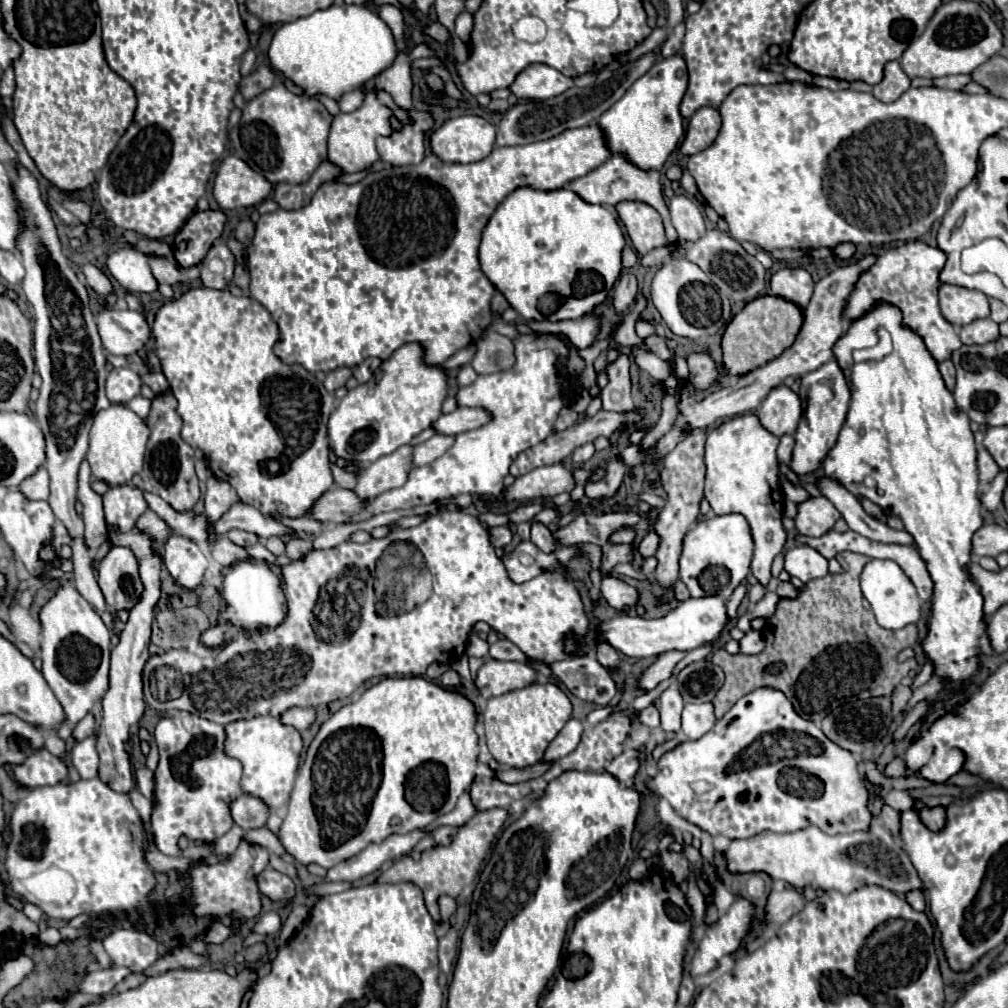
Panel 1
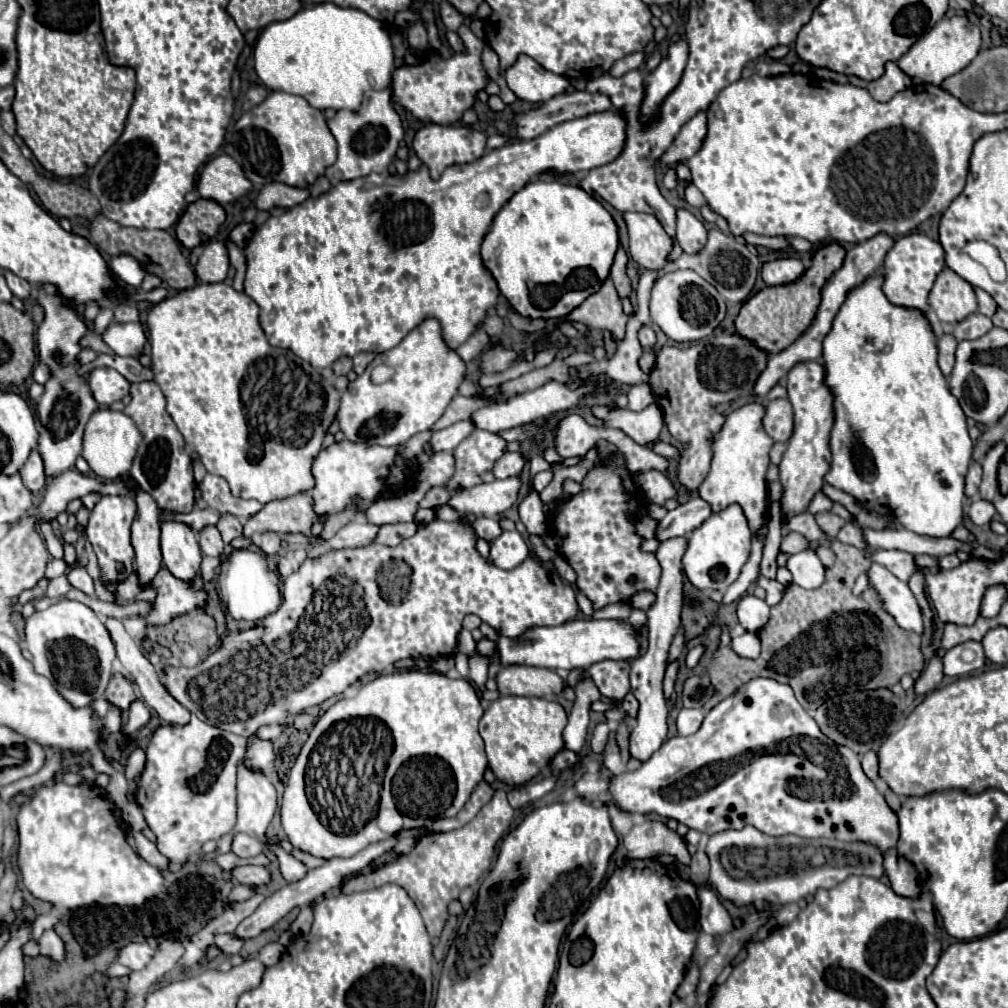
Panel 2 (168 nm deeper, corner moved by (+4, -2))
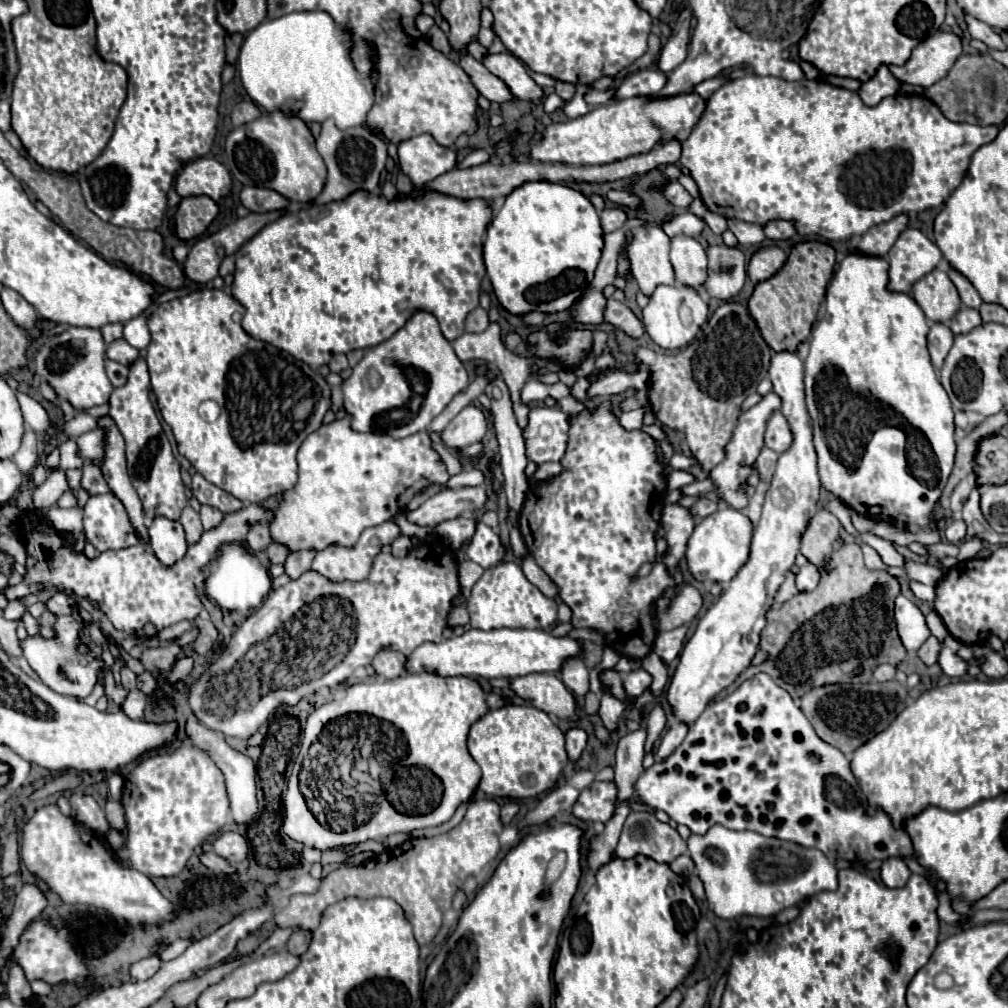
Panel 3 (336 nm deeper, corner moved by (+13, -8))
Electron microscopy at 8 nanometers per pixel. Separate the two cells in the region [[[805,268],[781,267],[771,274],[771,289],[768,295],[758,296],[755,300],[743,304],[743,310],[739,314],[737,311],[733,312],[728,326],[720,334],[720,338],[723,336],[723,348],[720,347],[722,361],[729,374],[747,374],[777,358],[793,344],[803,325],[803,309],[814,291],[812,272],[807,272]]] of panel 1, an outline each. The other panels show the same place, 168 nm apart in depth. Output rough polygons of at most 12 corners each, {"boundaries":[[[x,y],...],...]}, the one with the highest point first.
{"boundaries":[[[788,266],[771,274],[770,295],[804,309],[812,272]],[[761,295],[720,334],[731,375],[747,374],[793,344],[803,309]]]}

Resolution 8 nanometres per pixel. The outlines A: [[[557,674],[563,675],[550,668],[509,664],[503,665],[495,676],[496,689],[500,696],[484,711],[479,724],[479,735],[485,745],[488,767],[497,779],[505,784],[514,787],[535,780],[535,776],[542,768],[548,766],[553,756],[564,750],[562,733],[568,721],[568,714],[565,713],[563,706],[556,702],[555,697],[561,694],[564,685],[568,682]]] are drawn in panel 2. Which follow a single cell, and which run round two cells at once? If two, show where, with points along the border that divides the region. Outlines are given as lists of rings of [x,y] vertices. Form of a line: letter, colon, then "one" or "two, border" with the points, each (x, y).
A: two, border (500, 695), (537, 695), (554, 698)

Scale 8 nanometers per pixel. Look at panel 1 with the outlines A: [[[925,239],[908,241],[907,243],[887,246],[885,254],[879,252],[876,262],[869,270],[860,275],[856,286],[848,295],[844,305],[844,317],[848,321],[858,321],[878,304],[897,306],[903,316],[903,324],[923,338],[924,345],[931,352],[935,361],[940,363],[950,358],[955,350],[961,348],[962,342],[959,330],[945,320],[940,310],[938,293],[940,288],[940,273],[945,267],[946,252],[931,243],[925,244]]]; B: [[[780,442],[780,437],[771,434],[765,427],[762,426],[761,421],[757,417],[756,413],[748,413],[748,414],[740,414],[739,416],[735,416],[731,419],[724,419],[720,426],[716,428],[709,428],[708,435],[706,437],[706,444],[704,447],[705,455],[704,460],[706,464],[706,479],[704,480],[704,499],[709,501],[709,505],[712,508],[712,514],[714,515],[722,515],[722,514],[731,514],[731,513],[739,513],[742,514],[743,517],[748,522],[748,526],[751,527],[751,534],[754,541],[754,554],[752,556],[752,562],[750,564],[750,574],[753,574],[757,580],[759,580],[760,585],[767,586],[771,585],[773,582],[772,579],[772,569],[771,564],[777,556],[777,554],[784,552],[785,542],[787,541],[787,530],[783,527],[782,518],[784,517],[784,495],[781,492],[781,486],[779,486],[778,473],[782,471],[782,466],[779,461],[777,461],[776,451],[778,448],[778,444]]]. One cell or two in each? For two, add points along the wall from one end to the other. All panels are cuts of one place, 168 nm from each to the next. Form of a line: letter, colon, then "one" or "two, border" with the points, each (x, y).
A: one
B: one

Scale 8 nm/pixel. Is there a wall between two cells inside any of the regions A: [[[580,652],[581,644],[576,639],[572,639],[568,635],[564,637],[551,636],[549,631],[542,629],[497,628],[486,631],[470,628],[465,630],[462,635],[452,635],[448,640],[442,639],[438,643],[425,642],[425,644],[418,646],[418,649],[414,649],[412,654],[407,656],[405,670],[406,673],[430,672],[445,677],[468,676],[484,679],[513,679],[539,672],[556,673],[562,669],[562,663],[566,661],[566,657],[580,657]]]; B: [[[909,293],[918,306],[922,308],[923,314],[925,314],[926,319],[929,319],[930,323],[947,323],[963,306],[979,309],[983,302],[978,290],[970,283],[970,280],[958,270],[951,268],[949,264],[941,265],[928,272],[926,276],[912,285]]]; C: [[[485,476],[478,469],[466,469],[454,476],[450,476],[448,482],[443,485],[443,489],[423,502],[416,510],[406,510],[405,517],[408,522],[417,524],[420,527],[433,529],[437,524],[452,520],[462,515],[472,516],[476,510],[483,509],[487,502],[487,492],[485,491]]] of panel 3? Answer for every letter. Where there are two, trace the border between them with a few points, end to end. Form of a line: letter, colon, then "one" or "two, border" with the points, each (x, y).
A: one
B: two, border (944, 266), (943, 268), (957, 289), (959, 300), (963, 305)
C: two, border (483, 486), (481, 484), (454, 489), (445, 487), (443, 489)

